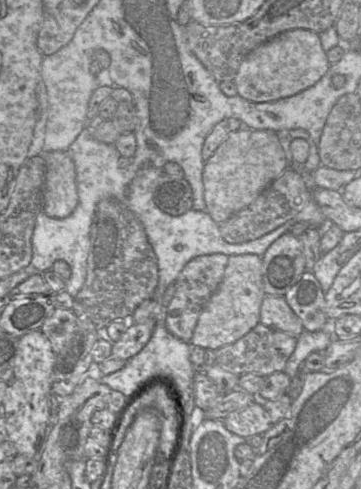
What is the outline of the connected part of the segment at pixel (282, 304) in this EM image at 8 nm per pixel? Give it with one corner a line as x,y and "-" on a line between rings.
266,295
260,308
260,323
297,337
304,330
300,318
284,296

